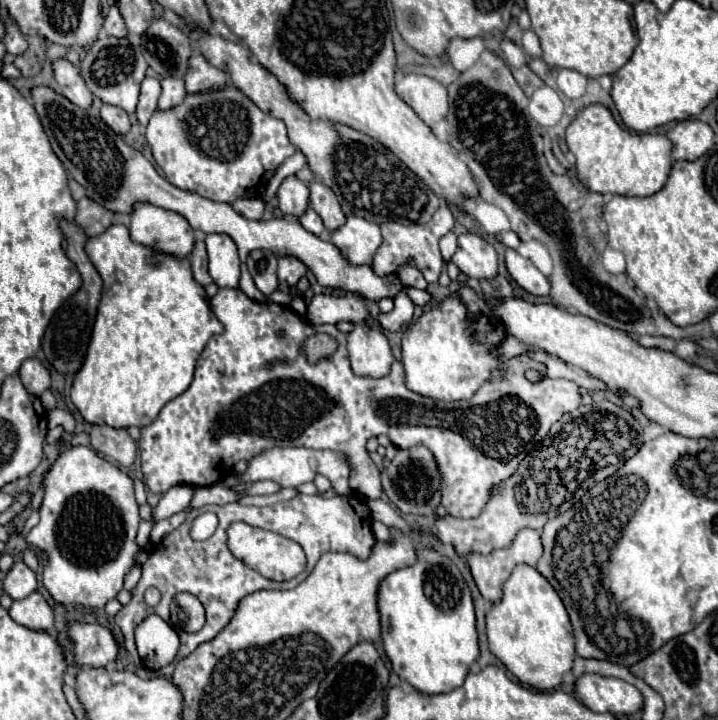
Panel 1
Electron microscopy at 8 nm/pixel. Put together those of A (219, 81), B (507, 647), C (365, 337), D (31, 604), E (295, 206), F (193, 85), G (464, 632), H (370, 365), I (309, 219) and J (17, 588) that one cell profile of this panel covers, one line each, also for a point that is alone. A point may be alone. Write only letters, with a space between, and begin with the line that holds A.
A F
B
C H
D
E
G
I
J

